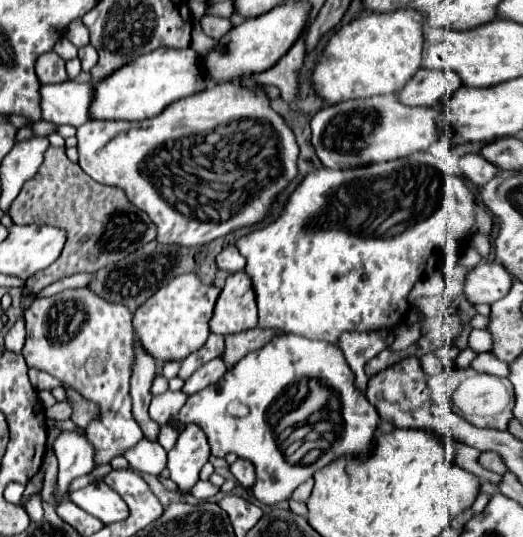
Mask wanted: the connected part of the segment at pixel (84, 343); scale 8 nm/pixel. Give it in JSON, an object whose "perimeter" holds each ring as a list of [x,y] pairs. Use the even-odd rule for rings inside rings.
{"perimeter":[[[76,288],[34,300],[30,310],[24,310],[24,322],[26,342],[22,356],[28,368],[52,374],[100,406],[100,420],[90,422],[86,428],[86,436],[96,450],[96,464],[108,464],[114,456],[136,446],[142,440],[142,430],[130,412],[128,394],[134,364],[132,312],[122,304],[102,300],[88,288]]]}

